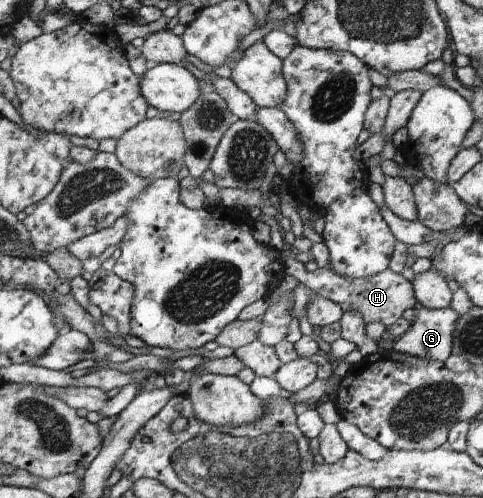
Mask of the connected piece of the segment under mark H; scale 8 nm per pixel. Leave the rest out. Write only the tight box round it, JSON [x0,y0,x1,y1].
[284,257,417,328]

